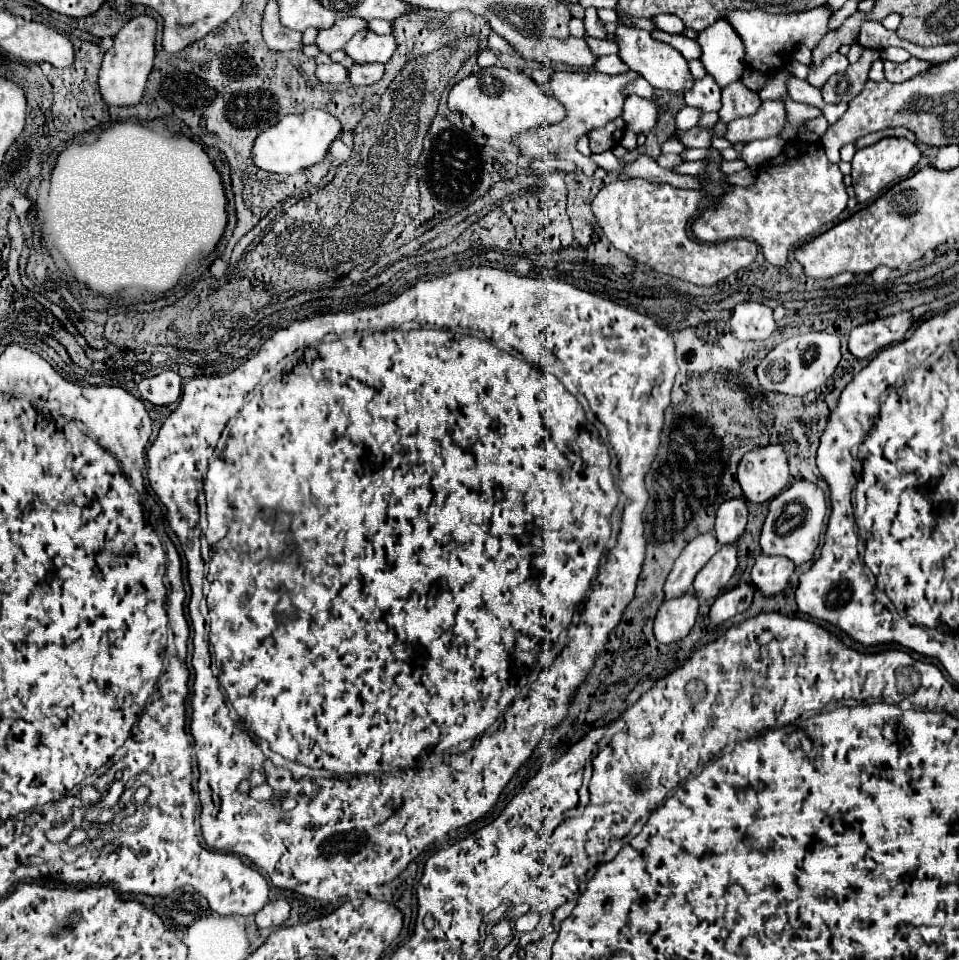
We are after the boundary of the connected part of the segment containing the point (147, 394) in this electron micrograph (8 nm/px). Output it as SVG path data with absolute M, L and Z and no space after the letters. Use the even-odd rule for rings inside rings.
M161 371L159 375L145 377L137 389L141 399L149 399L153 405L171 405L181 397L181 377L173 371Z

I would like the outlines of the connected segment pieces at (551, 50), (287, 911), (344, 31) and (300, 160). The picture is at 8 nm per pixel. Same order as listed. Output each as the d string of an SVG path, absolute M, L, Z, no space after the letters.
M567 37L567 41L557 41L557 39L547 41L547 55L551 61L561 61L567 65L591 67L595 63L595 57L591 55L587 43L577 37Z
M269 901L257 915L255 915L255 923L259 929L275 929L285 925L285 921L291 915L291 907L287 901Z
M361 17L341 19L341 21L335 21L331 29L321 29L315 43L323 53L331 55L333 51L343 49L343 45L347 45L347 41L363 29L367 29L367 21L363 21Z
M311 109L299 115L287 115L277 125L265 129L253 145L253 161L259 169L271 173L299 173L325 161L331 143L341 135L341 123L327 111Z

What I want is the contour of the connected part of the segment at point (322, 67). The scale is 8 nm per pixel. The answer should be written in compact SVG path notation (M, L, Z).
M327 61L327 63L319 63L317 65L317 79L321 83L345 83L347 81L347 67L343 67L341 63L333 63L333 61Z

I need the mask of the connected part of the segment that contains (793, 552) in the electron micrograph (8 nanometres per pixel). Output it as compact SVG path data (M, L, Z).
M797 481L785 491L781 491L769 503L769 515L761 531L761 549L771 557L787 557L795 565L803 565L813 559L813 553L819 545L819 533L825 519L825 495L823 491L807 481Z

